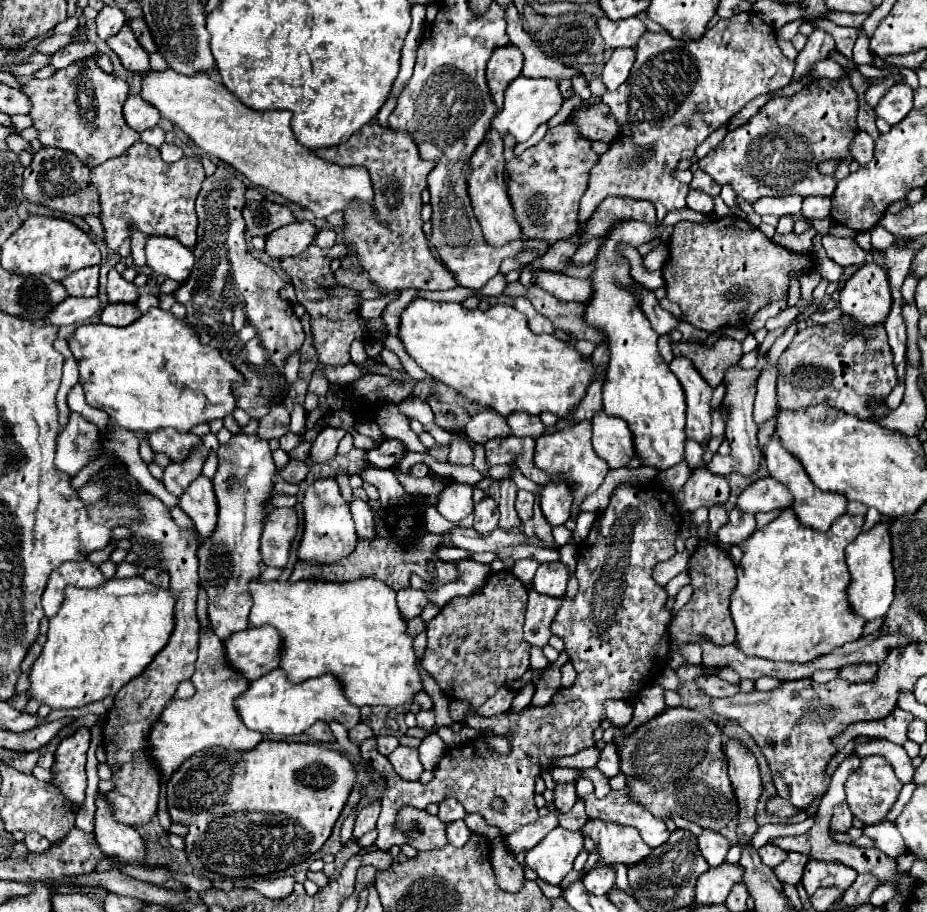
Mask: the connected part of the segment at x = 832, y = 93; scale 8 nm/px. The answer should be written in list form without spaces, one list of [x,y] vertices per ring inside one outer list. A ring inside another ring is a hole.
[[[816,79],[792,97],[768,101],[748,123],[728,131],[718,147],[700,159],[698,165],[718,185],[732,185],[750,203],[766,195],[832,195],[838,181],[848,177],[848,163],[842,163],[834,175],[820,175],[816,165],[826,159],[850,159],[848,145],[858,131],[856,113],[858,93],[848,79]],[[782,129],[792,133],[782,133]]]

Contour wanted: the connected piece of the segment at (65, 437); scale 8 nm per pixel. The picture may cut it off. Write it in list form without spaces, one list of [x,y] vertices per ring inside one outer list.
[[[70,413],[70,421],[56,441],[54,465],[66,475],[76,475],[96,455],[98,433],[100,431],[96,431],[92,423],[80,419],[76,413]]]

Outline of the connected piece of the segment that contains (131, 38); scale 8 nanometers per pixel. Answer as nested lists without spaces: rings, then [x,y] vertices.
[[[124,25],[124,27],[122,27],[114,37],[110,37],[106,43],[108,43],[108,47],[120,57],[122,65],[124,65],[128,71],[142,73],[142,71],[148,71],[148,69],[150,69],[148,53],[140,47],[136,35],[128,29],[128,25]]]

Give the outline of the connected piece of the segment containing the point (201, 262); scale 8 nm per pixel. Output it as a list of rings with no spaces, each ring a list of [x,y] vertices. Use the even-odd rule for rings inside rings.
[[[218,167],[212,177],[204,179],[202,191],[196,199],[198,241],[192,249],[196,263],[190,277],[172,295],[186,307],[186,321],[198,333],[200,343],[222,349],[224,359],[244,375],[242,385],[234,391],[236,407],[244,409],[250,417],[260,419],[268,413],[272,399],[280,397],[280,381],[284,383],[284,379],[280,379],[280,371],[284,359],[302,347],[304,329],[290,303],[280,297],[280,289],[284,287],[280,275],[272,267],[254,259],[246,247],[242,219],[242,207],[246,203],[244,191],[246,185],[232,169],[226,167]],[[248,325],[254,329],[254,337],[266,351],[264,367],[256,367],[256,363],[248,361],[246,343],[240,335]]]

